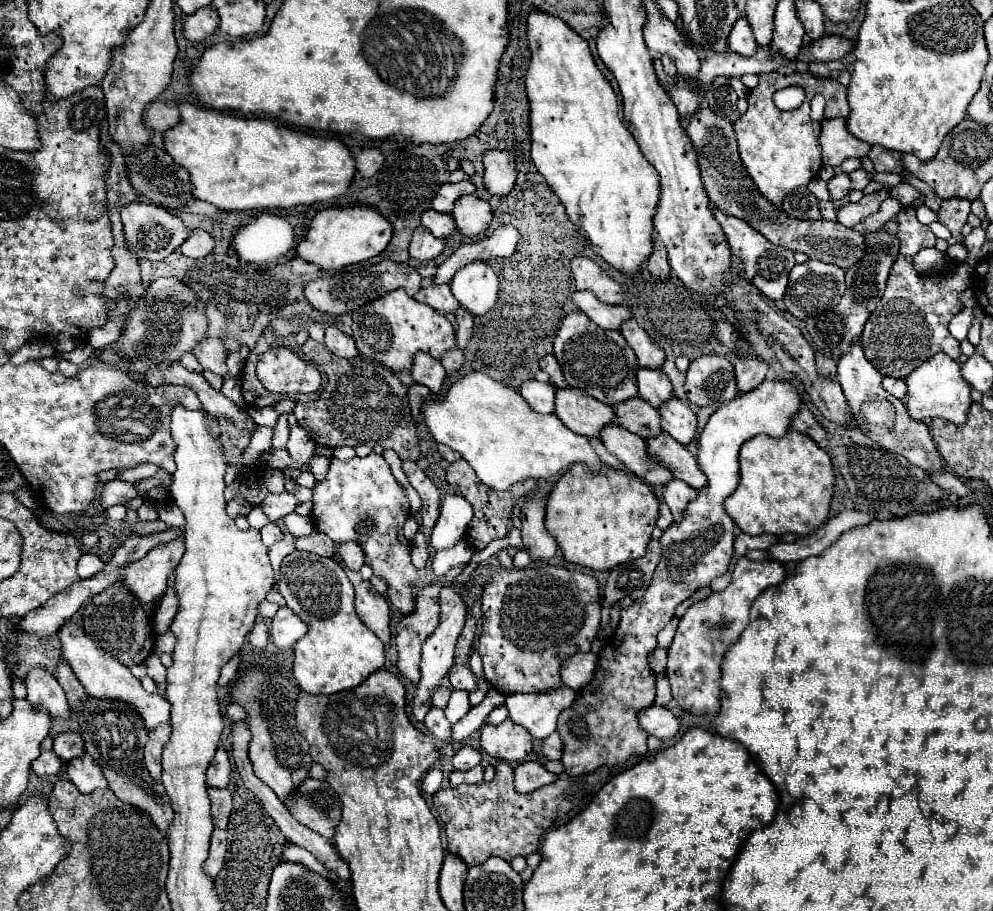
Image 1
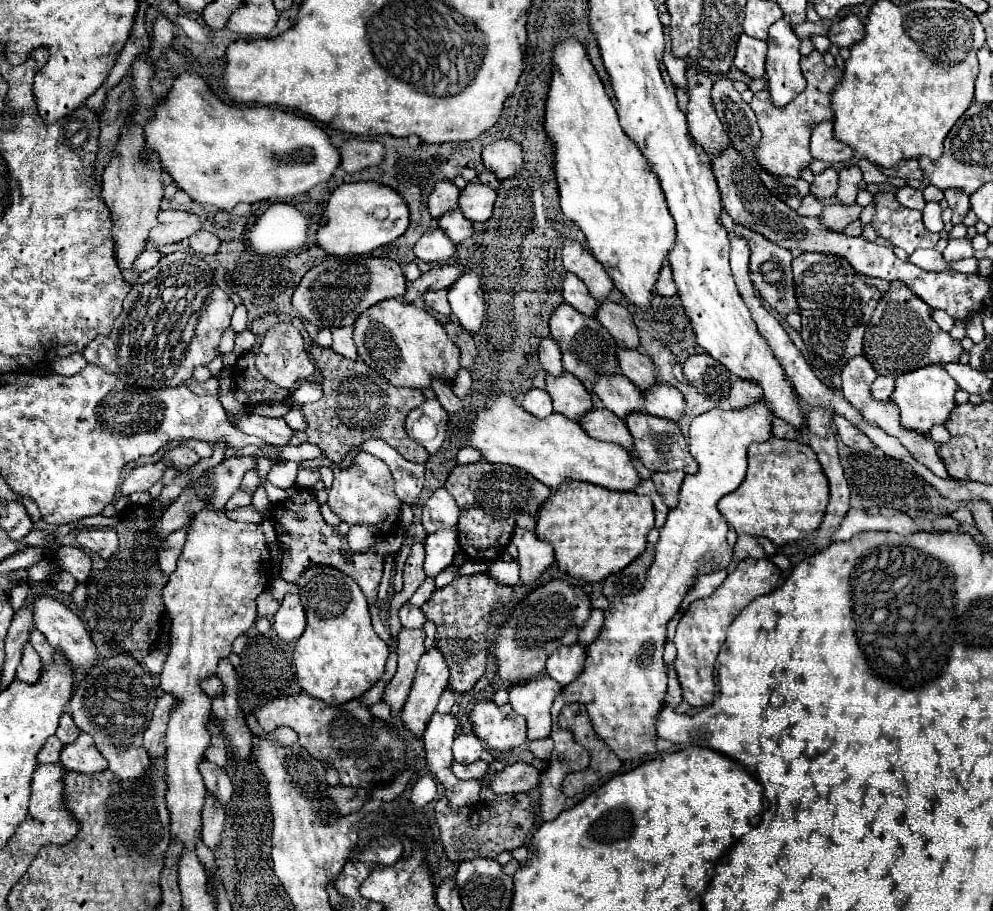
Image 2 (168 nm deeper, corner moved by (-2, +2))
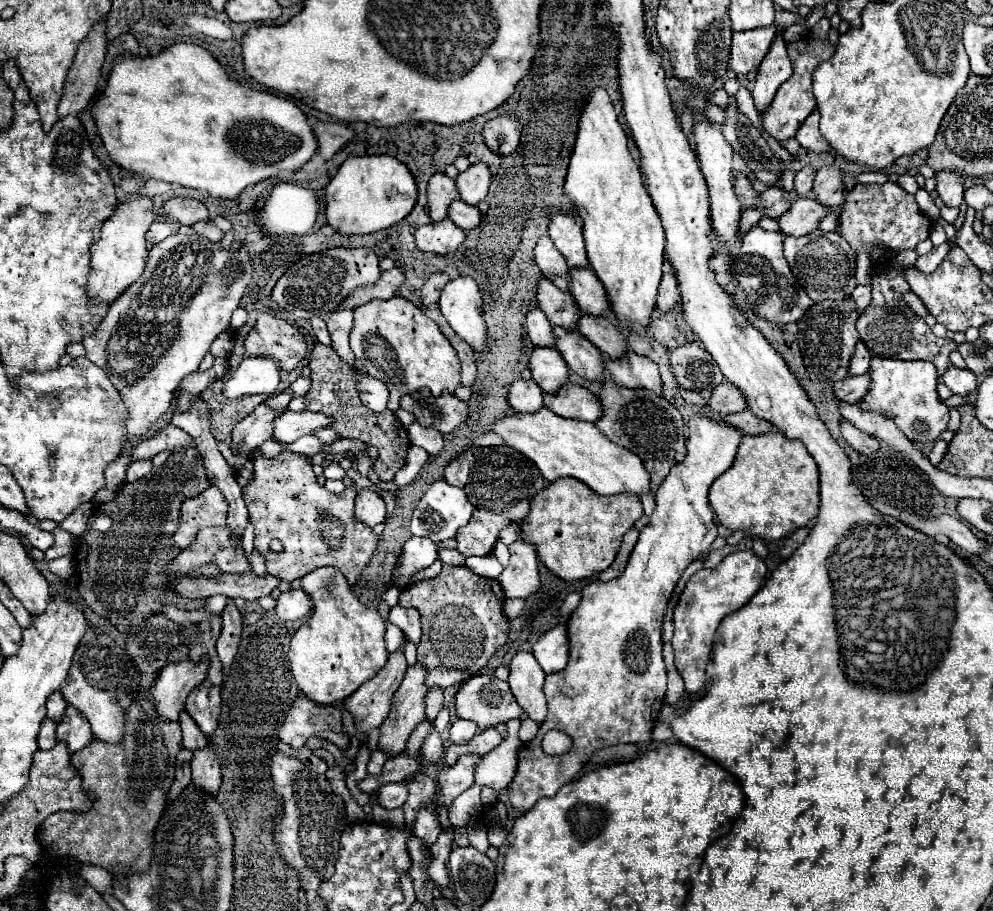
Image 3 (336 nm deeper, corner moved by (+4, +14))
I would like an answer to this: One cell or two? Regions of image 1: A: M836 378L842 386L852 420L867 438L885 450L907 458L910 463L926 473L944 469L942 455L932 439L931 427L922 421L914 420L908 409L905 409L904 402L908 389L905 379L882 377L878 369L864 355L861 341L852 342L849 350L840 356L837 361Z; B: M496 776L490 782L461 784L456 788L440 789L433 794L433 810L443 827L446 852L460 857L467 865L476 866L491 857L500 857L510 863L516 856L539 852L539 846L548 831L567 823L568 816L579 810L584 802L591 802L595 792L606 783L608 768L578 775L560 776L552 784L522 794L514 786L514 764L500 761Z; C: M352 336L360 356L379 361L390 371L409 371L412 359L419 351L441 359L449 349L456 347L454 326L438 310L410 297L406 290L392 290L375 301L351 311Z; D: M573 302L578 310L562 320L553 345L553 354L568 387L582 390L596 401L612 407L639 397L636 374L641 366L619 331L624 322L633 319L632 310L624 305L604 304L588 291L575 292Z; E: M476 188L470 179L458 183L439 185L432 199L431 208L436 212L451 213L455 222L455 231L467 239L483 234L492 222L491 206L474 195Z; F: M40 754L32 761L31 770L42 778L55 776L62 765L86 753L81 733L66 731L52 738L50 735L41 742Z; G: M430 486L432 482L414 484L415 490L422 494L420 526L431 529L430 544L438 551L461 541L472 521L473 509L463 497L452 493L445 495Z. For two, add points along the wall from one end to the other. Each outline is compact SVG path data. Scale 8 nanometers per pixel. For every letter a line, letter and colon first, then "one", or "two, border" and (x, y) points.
A: two, border (883, 377), (881, 385), (903, 402)
B: one
C: one
D: two, border (578, 310), (583, 311), (605, 329), (616, 329), (618, 331)
E: two, border (473, 195), (462, 195), (454, 203), (451, 212)
F: two, border (53, 738), (52, 749), (63, 763)
G: two, border (442, 494), (438, 503), (437, 518), (432, 529)

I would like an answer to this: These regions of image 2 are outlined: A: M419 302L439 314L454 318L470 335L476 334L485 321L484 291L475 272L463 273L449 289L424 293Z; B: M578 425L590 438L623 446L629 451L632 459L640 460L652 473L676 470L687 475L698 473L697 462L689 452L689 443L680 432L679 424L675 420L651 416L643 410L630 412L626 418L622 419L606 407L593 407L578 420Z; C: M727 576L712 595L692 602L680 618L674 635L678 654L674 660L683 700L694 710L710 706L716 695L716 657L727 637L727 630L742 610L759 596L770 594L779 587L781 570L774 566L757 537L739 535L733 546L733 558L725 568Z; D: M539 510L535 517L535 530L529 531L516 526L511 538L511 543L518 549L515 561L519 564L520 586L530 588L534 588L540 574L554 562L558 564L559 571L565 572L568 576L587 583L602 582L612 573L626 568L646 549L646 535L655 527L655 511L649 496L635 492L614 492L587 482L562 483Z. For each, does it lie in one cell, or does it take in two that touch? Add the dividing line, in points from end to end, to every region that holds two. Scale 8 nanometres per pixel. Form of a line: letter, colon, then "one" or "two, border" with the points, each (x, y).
A: two, border (448, 289), (446, 298), (452, 316)
B: two, border (623, 418), (626, 429), (632, 439), (629, 450)
C: two, border (765, 556), (758, 558), (746, 557), (731, 572), (727, 573)
D: two, border (534, 530), (541, 539), (544, 539), (551, 545), (555, 561)

